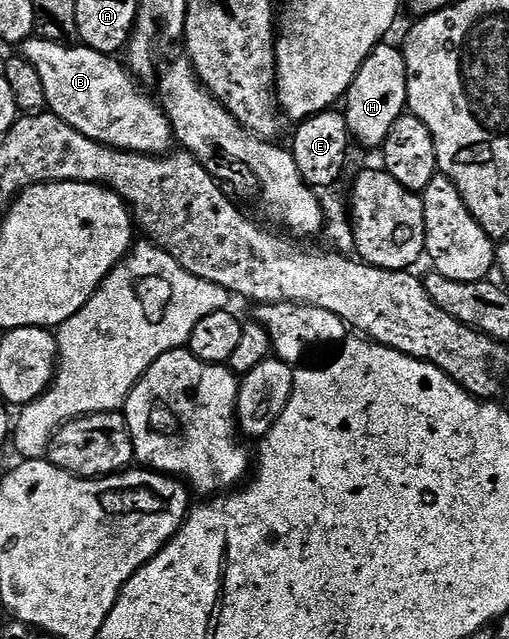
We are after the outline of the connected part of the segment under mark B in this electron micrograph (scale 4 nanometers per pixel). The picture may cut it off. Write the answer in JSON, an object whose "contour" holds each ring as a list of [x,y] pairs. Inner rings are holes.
{"contour":[[[43,38],[24,41],[22,55],[32,63],[34,70],[38,70],[38,75],[42,78],[42,87],[46,90],[47,111],[74,126],[74,130],[86,134],[86,138],[97,140],[110,148],[120,148],[124,152],[141,152],[143,156],[158,156],[173,147],[172,127],[163,108],[136,85],[137,77],[121,61],[120,65],[116,58],[96,52],[92,48],[55,44],[54,41]]]}

